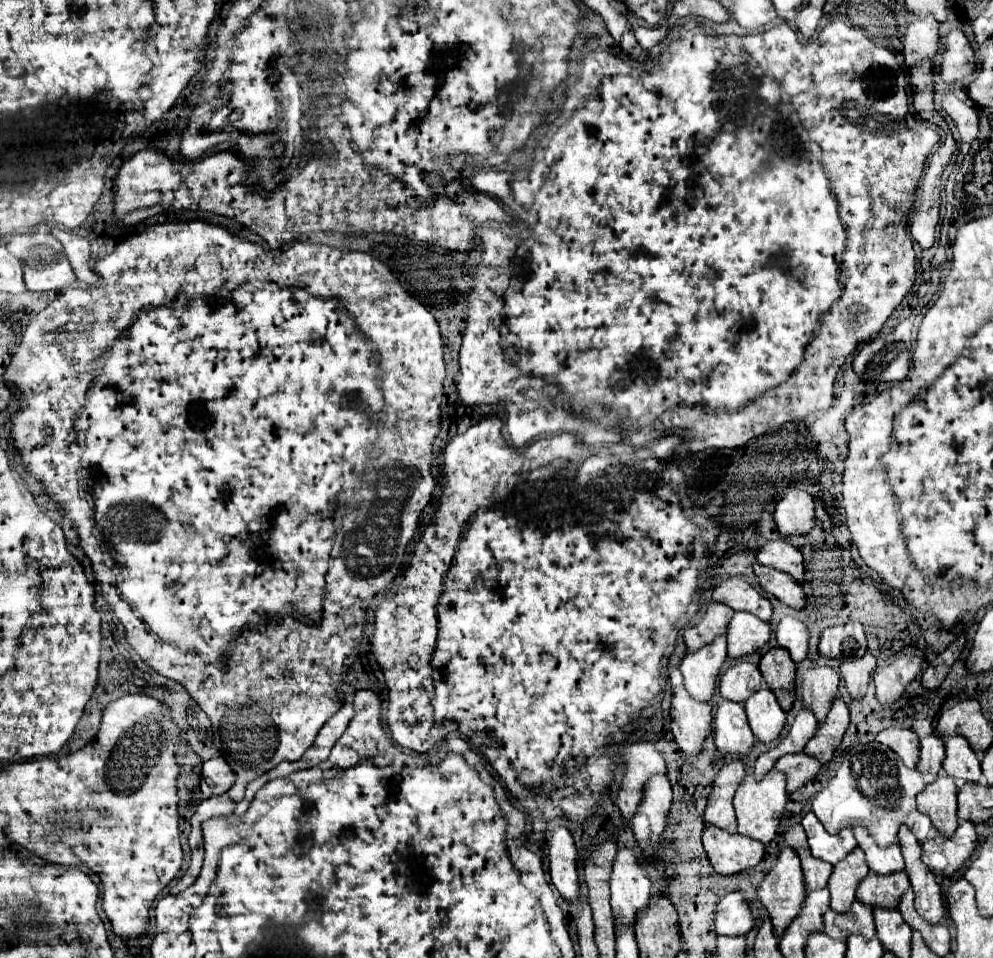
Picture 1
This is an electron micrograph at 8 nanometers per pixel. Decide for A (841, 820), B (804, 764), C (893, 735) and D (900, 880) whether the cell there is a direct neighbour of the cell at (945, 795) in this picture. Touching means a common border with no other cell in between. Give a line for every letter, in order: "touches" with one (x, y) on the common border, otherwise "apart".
A: touches (920, 810)
B: apart
C: apart
D: apart

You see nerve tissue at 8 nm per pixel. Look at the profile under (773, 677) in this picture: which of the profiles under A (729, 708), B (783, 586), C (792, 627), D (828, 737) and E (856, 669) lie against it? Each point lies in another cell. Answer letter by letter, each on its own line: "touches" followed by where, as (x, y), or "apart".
A: apart
B: apart
C: touches (788, 653)
D: apart
E: apart

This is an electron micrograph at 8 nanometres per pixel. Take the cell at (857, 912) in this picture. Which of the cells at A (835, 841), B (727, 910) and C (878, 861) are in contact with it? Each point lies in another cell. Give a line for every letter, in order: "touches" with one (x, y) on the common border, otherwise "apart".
A: apart
B: apart
C: apart

